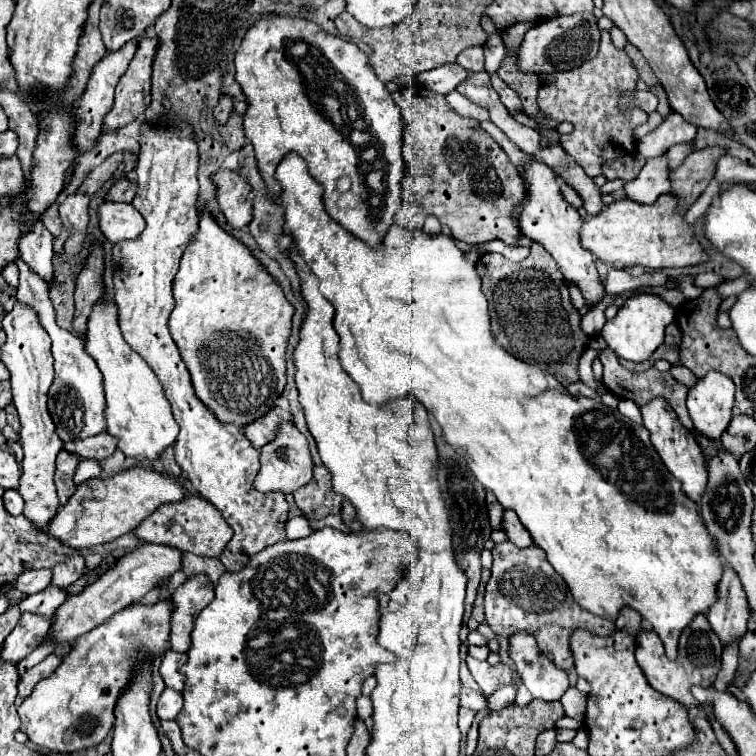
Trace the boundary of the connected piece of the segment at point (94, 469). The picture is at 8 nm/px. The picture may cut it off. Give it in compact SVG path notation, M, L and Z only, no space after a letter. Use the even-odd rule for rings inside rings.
M83 460L77 466L77 472L73 476L73 482L75 484L83 484L85 480L99 476L99 472L101 472L101 468L99 468L99 462L97 460Z

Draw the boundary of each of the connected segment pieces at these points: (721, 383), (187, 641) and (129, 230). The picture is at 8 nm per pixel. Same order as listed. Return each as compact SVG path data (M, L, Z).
M711 370L689 390L687 408L699 434L721 438L731 420L735 384L723 372Z
M193 576L185 584L181 584L173 594L173 614L171 614L171 636L169 644L177 652L189 652L191 648L191 632L195 616L213 600L213 584L209 578Z
M105 202L99 208L99 228L111 242L137 238L145 228L145 218L133 204Z

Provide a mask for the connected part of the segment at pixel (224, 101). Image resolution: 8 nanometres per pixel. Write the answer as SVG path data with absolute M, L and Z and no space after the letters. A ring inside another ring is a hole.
M223 94L219 104L217 104L217 110L215 110L215 118L219 120L219 124L225 124L227 118L231 116L233 112L233 98L229 94Z

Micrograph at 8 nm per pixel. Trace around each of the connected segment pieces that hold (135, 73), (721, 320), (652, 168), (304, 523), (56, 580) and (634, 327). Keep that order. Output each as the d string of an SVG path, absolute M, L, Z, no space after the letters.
M141 38L137 42L137 52L121 76L117 90L115 90L115 104L113 110L105 116L103 128L119 128L133 122L137 116L145 112L151 102L151 72L153 60L159 48L159 38Z
M727 298L721 302L719 306L719 314L717 314L717 326L719 328L729 328L731 322L729 322L729 306L733 304L733 298Z
M665 156L647 160L639 176L625 184L625 196L637 204L651 204L669 190L671 186L669 186L669 170Z
M297 516L297 518L291 518L287 522L287 536L289 536L289 540L299 540L299 538L311 536L313 532L315 530L311 528L311 522L305 516Z
M81 556L69 558L69 562L63 562L61 566L55 566L51 572L53 572L51 586L57 586L57 588L65 590L67 586L71 586L85 572L85 562L83 562Z
M641 294L637 298L625 300L619 306L617 316L603 326L601 336L607 342L607 346L617 352L617 356L621 356L625 360L633 360L633 362L643 362L655 352L655 348L659 348L663 344L665 328L673 320L675 320L675 308L671 304L667 304L657 294Z

